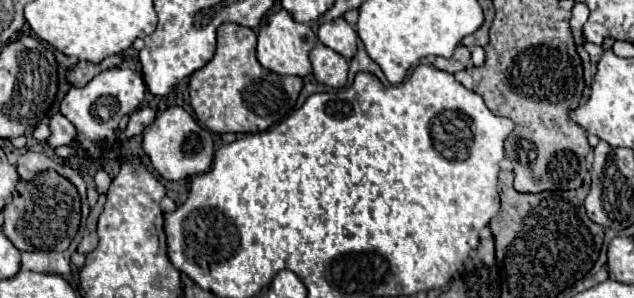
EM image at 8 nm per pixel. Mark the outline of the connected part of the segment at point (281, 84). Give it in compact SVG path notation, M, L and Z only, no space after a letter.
M223 23L217 29L213 59L189 77L191 107L197 119L213 133L257 133L287 117L303 89L301 77L281 77L261 67L255 57L257 35L253 29Z

